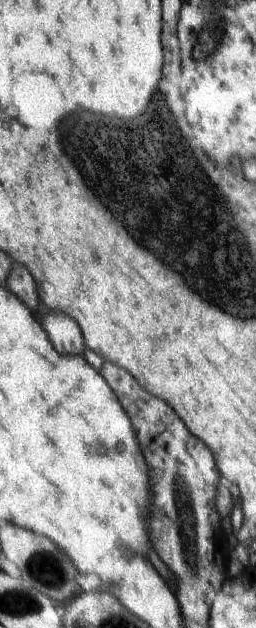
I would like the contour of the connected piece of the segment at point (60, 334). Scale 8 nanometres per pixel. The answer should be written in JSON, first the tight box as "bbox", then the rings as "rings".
{"bbox":[41,312,84,356],"rings":[[[48,312],[42,316],[41,326],[58,352],[72,356],[84,352],[84,340],[80,328],[70,316]]]}

